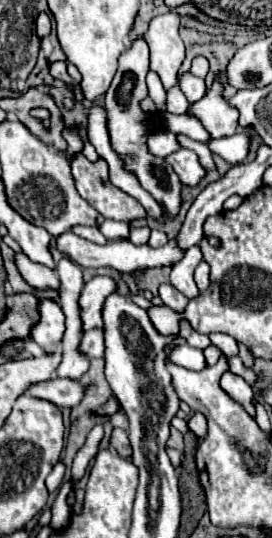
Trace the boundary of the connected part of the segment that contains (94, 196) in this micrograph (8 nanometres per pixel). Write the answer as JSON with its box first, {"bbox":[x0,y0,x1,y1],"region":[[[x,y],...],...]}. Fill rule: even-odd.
{"bbox":[64,150,146,222],"region":[[[70,150],[64,152],[64,156],[70,160],[70,172],[76,184],[78,194],[92,206],[96,208],[104,218],[112,218],[112,220],[122,220],[122,222],[132,222],[136,218],[146,218],[146,210],[142,210],[142,206],[138,206],[138,202],[134,202],[134,198],[130,198],[128,194],[122,194],[122,190],[118,190],[116,186],[110,184],[108,178],[108,166],[104,158],[98,158],[96,162],[90,162],[82,152],[72,154]]]}

